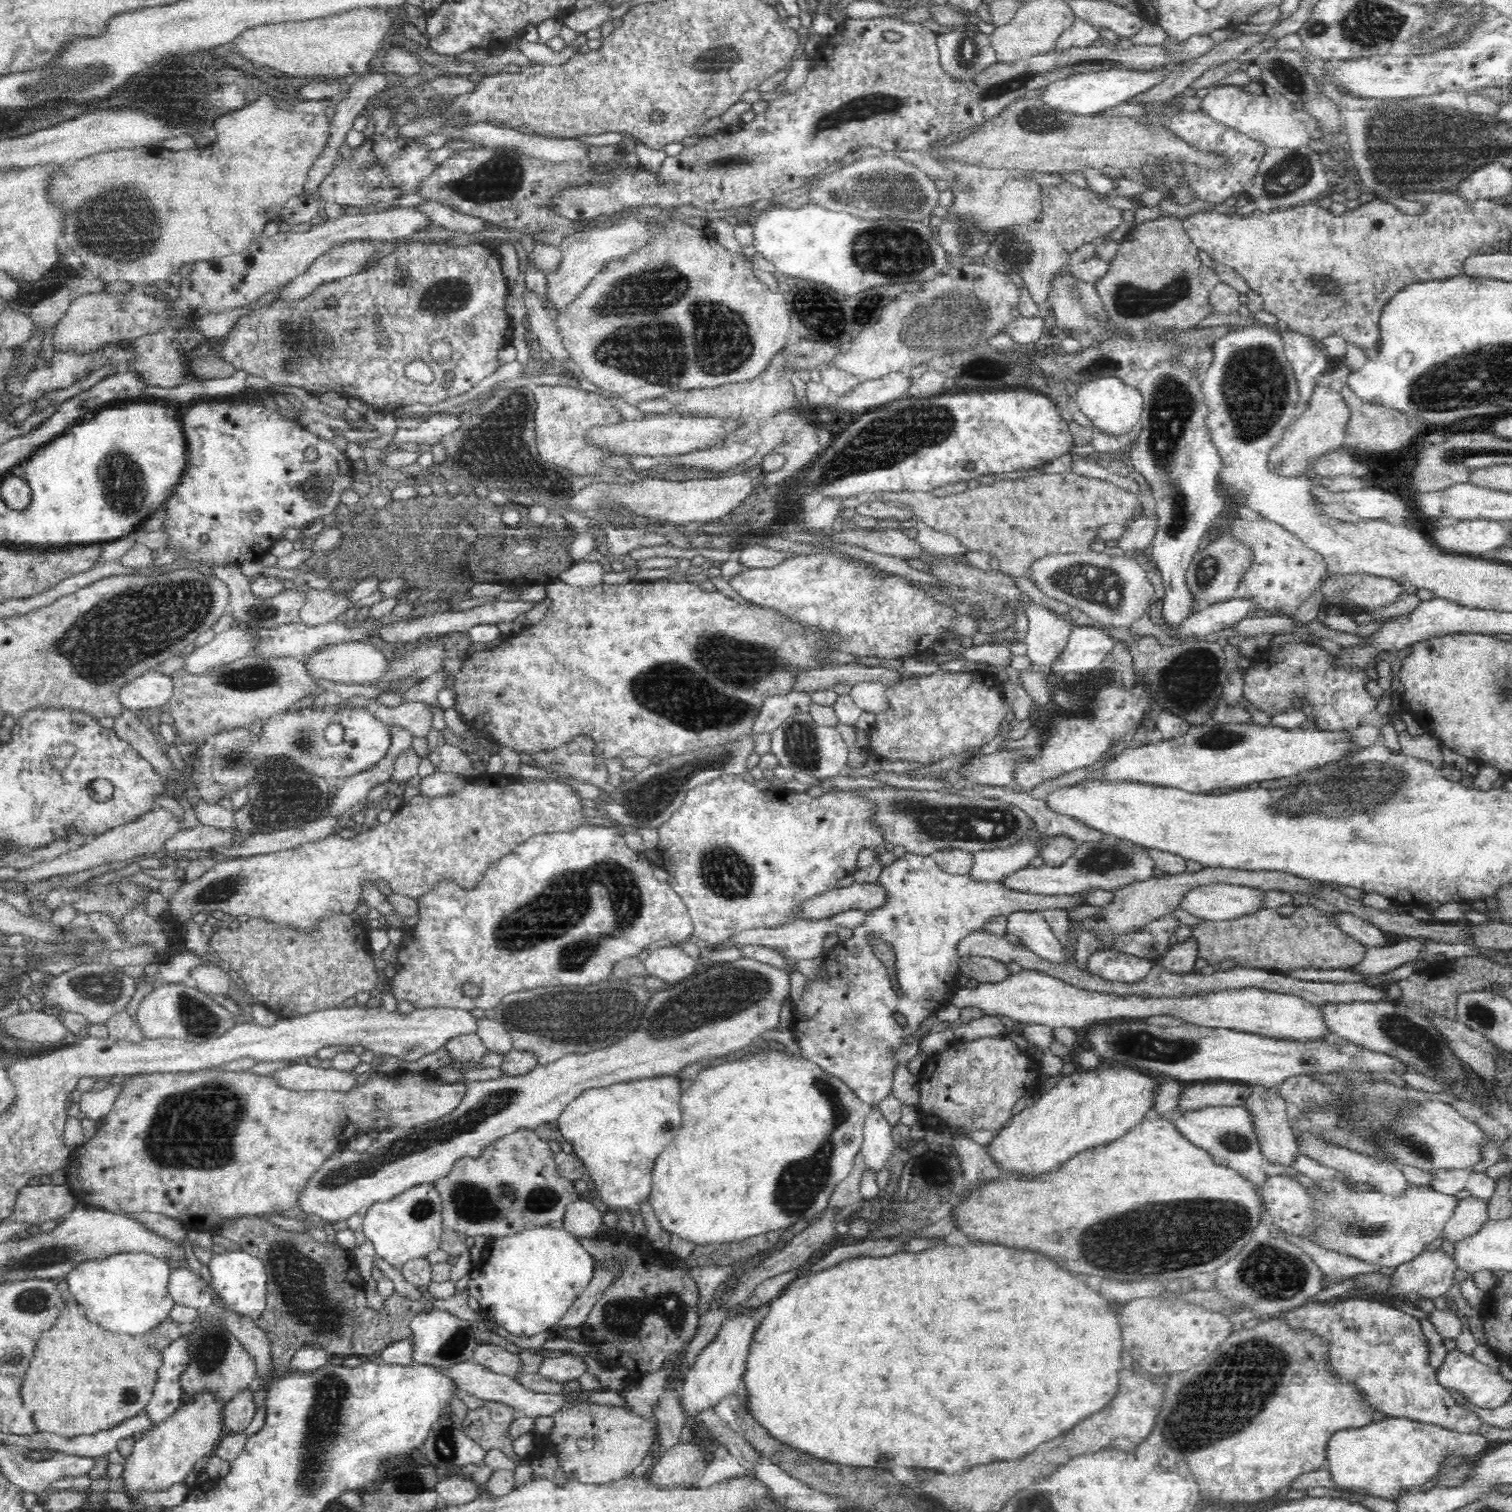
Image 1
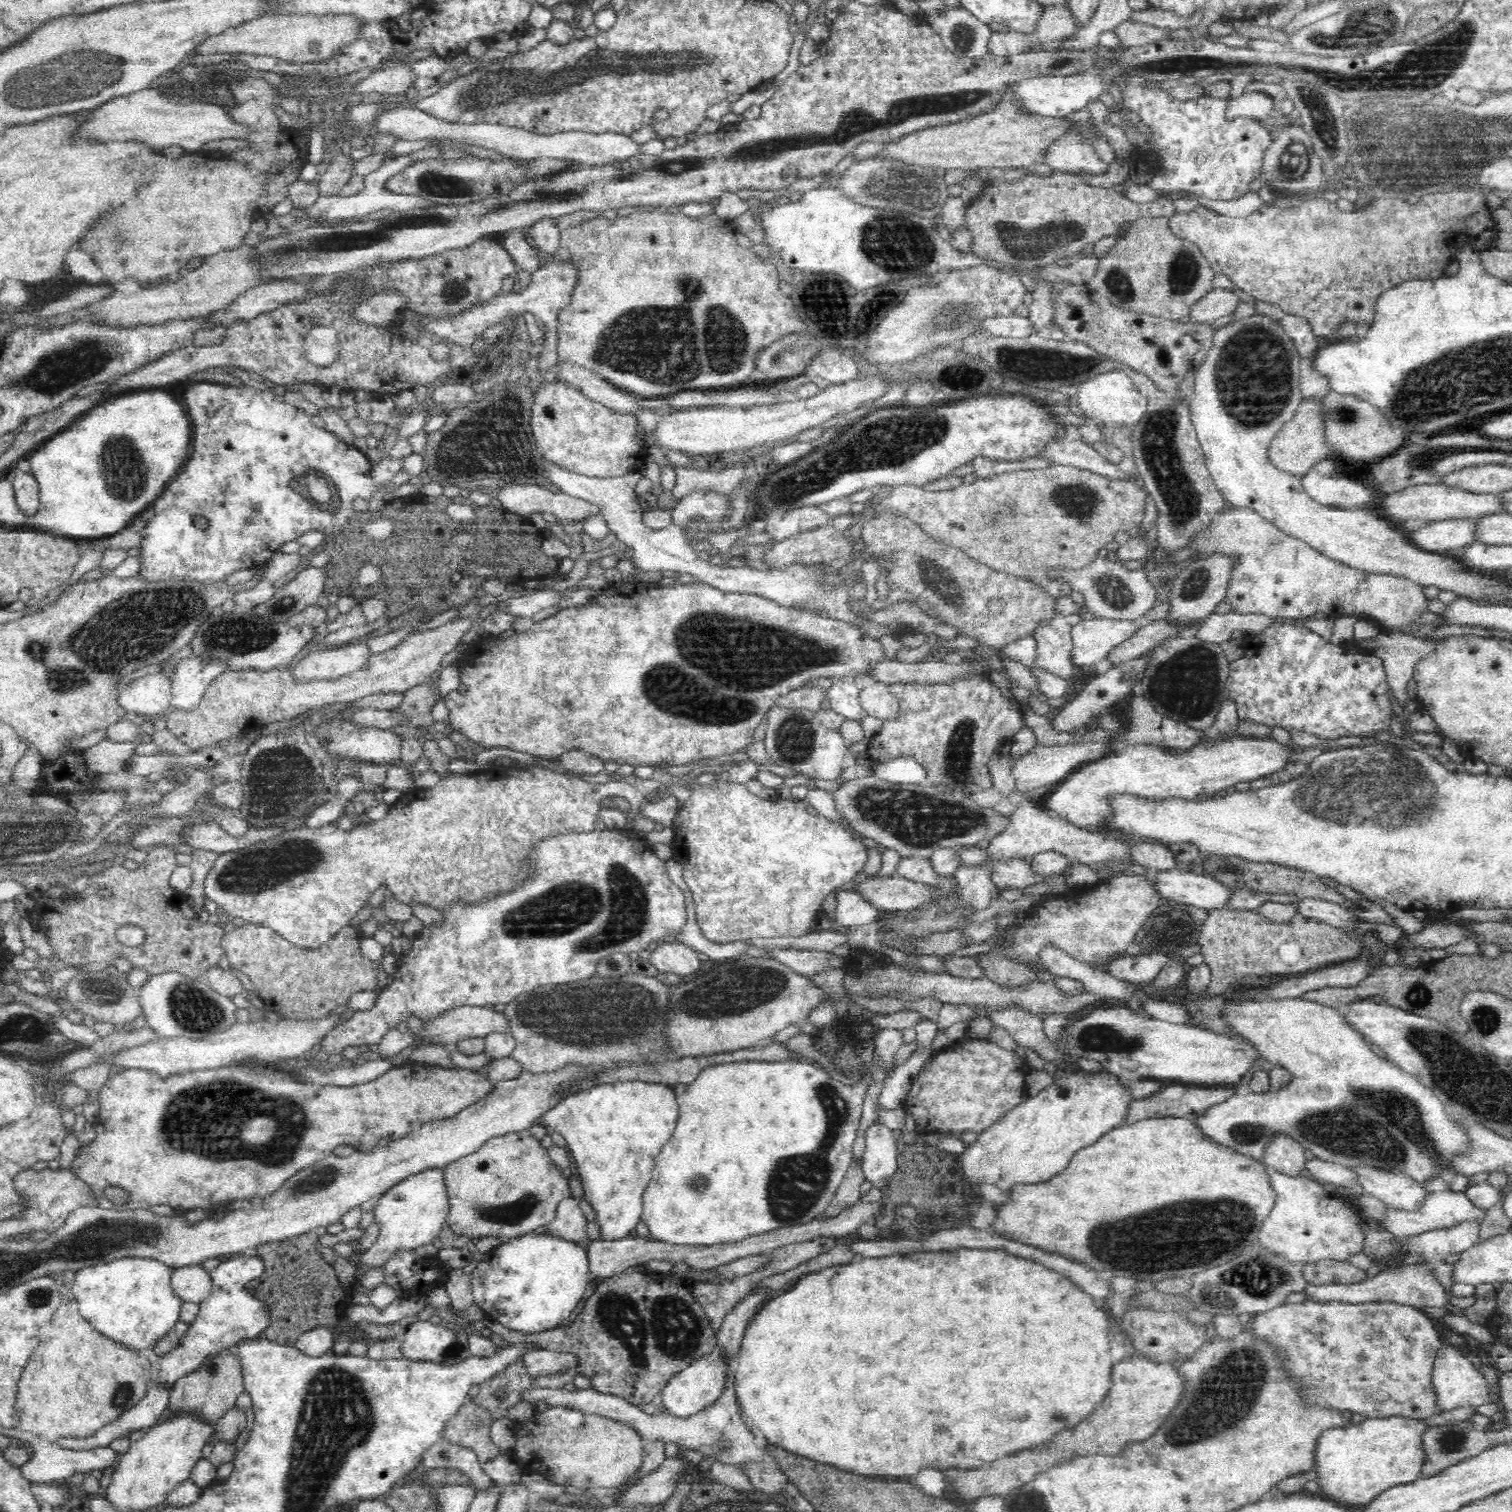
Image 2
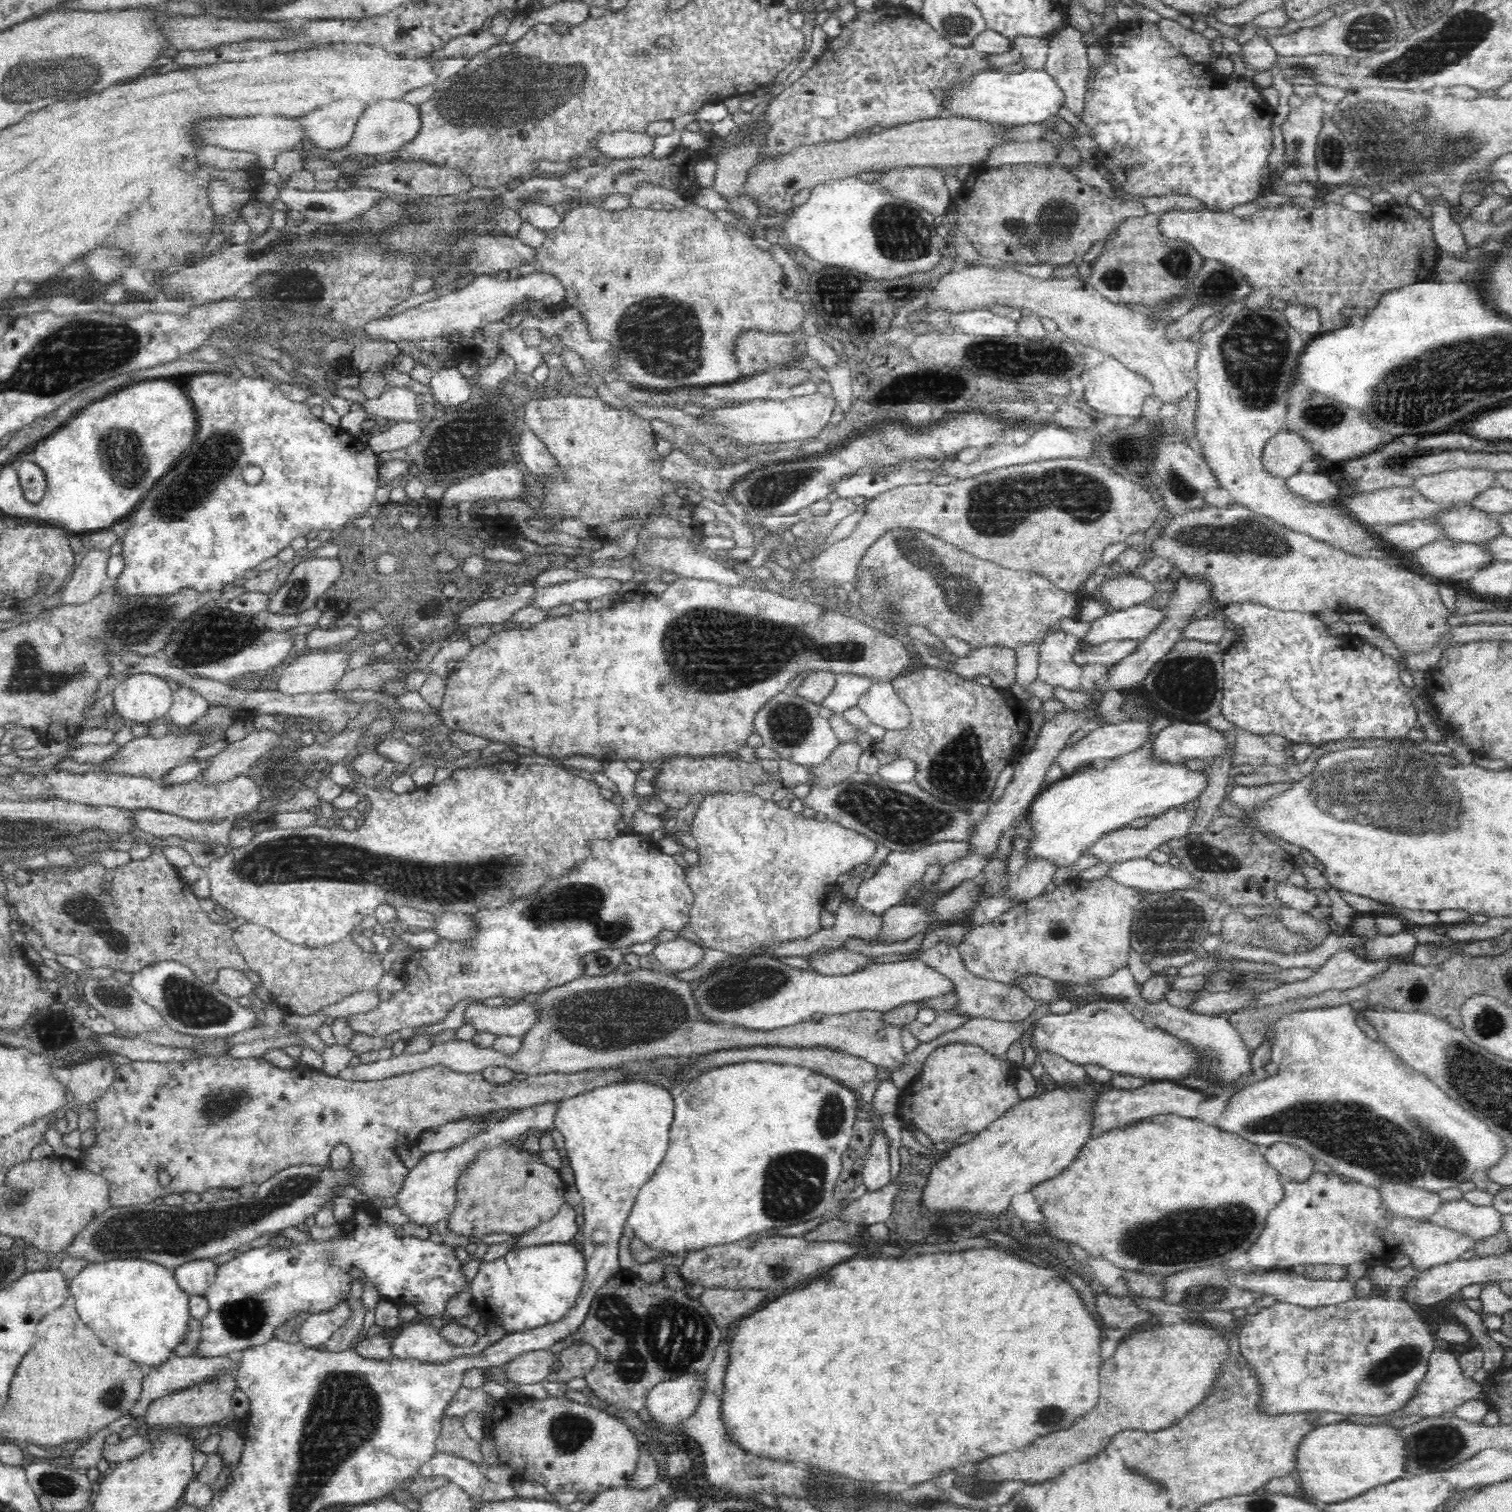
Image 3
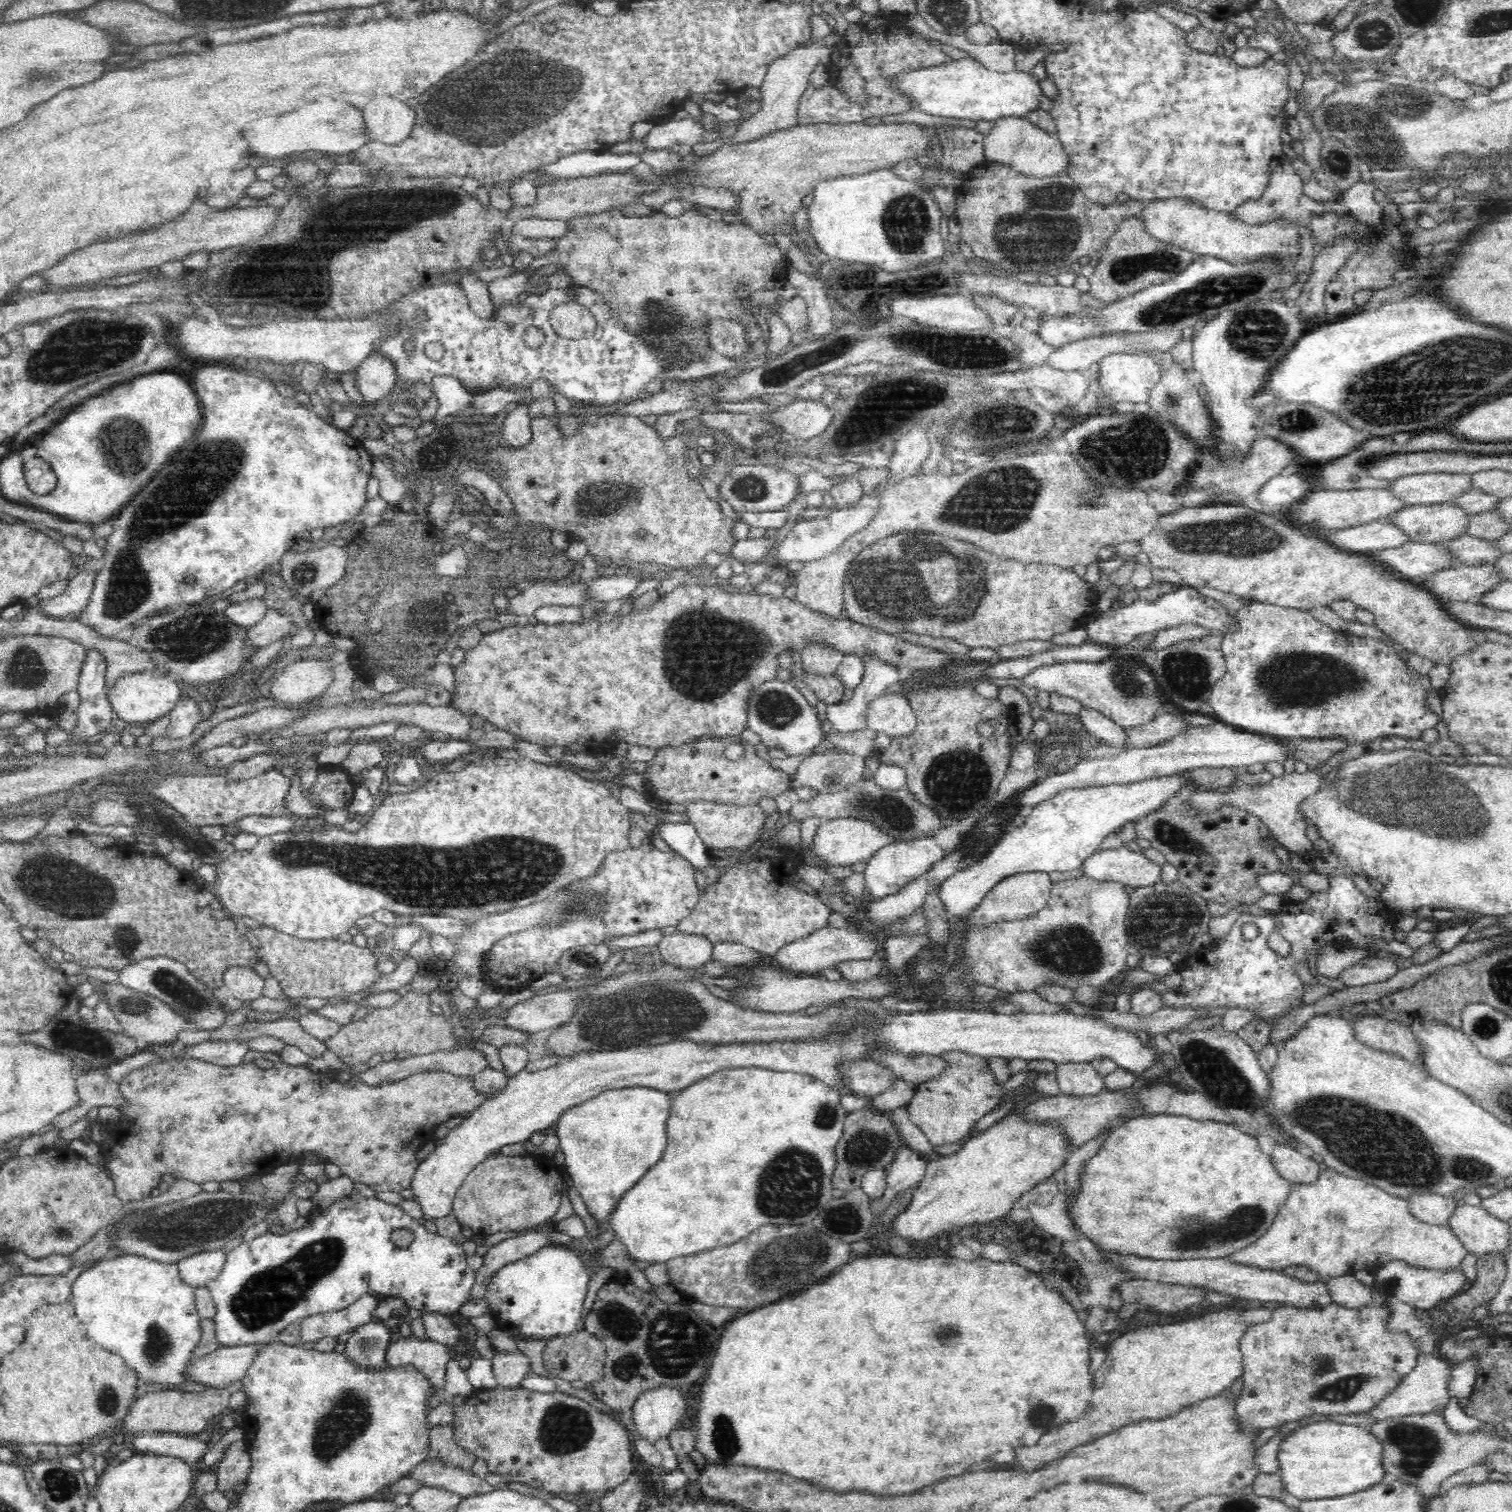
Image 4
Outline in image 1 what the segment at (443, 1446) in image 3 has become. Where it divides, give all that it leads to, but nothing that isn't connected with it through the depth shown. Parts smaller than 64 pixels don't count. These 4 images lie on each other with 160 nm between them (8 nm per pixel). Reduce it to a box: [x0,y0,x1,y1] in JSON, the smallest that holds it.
[464,1402,522,1462]

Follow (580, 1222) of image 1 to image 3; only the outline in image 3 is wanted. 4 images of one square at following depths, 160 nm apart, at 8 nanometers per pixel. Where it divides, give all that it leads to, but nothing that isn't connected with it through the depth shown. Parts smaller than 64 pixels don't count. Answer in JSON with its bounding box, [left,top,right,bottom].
[514,1202,583,1248]

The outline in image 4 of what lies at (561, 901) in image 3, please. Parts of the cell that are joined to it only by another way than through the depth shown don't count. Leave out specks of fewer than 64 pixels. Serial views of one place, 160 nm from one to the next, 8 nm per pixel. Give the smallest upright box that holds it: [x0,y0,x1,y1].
[482,832,699,992]

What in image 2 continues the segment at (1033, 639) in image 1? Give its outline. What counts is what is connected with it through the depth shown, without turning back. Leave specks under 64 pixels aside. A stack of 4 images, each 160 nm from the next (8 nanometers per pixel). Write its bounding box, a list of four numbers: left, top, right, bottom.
[1031,613,1085,679]

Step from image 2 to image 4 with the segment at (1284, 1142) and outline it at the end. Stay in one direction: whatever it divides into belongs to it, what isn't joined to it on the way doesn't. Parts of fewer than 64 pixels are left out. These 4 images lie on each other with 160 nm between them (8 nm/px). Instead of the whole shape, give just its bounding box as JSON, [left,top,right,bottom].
[1269,1142,1322,1184]

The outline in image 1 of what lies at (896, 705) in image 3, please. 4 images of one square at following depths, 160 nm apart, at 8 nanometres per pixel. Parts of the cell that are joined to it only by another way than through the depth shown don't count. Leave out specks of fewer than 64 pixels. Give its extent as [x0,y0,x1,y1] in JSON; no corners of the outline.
[848,680,888,713]

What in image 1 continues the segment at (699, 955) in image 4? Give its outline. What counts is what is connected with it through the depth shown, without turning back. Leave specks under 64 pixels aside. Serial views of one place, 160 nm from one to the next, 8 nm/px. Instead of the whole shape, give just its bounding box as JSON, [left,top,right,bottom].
[643,948,696,983]

